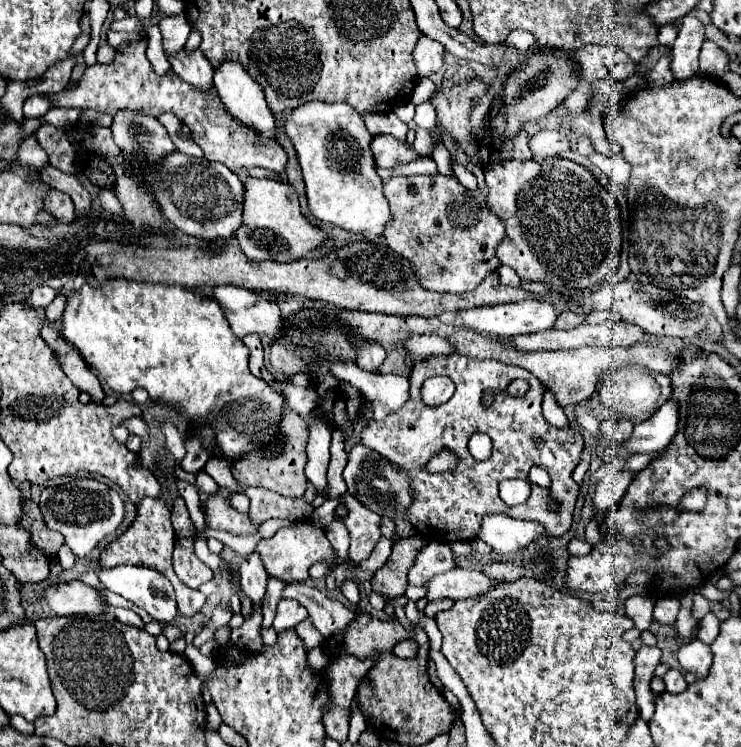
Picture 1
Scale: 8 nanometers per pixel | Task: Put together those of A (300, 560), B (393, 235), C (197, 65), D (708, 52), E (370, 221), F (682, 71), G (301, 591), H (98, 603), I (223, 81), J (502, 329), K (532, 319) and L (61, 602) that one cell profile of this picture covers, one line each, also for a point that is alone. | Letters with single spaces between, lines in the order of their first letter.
A
B
C
D
E
F
G
H L
I
J K

